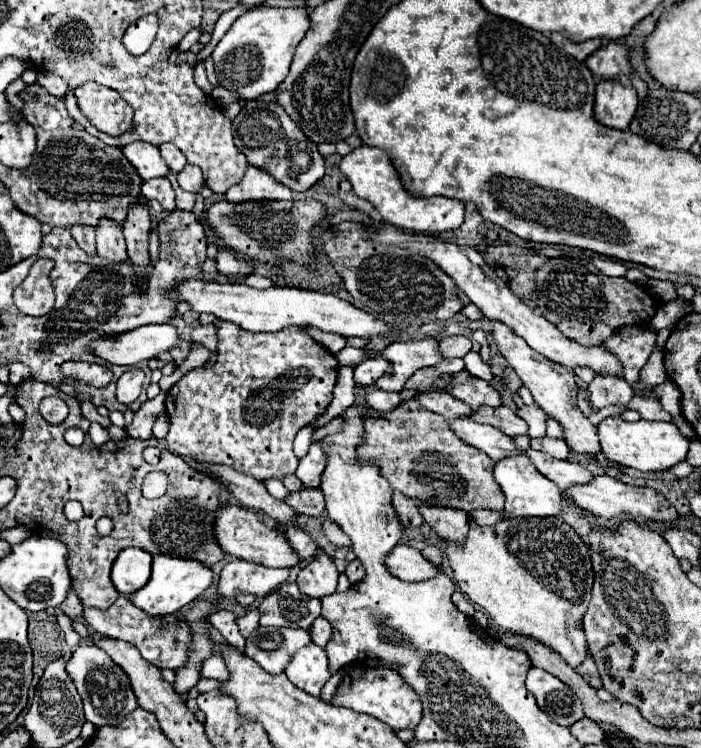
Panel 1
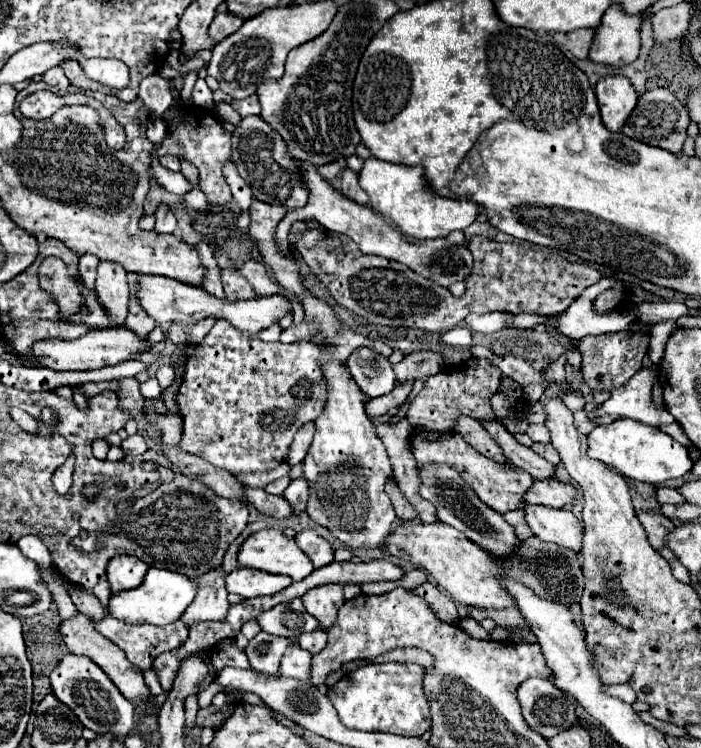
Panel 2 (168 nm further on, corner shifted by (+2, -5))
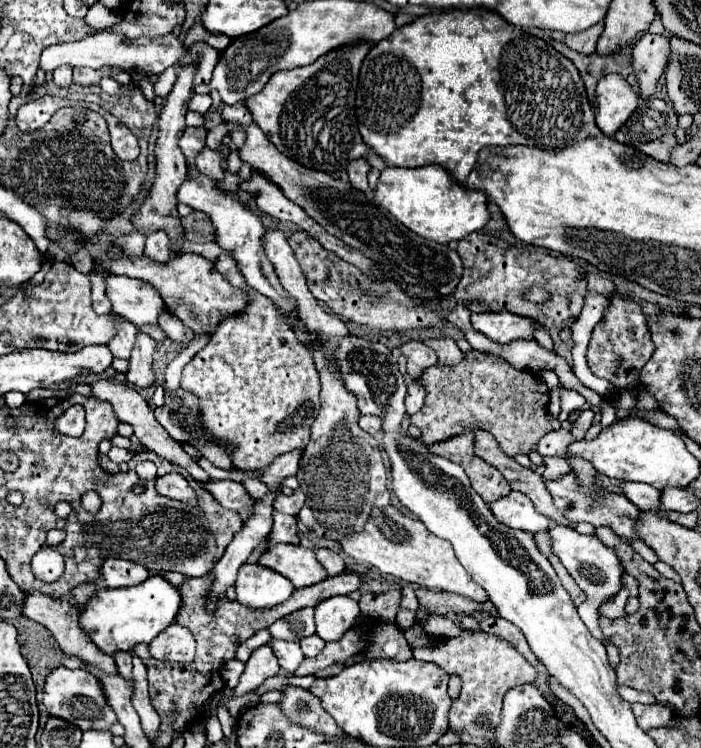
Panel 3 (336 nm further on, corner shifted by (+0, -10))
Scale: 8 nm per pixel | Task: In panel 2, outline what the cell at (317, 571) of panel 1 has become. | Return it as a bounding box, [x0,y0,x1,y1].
[302,585,344,629]

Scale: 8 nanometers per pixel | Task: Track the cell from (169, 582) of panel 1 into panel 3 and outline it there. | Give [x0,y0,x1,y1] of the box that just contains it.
[80,576,182,654]

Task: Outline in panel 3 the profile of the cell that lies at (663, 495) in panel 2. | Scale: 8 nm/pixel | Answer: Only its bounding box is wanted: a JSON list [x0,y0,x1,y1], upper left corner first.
[622,482,662,512]

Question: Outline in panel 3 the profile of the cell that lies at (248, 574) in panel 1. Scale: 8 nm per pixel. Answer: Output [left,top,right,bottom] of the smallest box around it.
[236,564,294,608]

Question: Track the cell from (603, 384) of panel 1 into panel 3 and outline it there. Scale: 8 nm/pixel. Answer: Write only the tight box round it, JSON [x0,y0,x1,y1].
[586,292,654,390]

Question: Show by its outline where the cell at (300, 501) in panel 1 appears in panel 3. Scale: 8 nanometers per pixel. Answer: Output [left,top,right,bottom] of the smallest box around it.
[204,480,258,512]

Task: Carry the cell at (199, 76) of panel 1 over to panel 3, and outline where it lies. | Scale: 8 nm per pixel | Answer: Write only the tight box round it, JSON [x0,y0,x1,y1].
[188,94,212,114]

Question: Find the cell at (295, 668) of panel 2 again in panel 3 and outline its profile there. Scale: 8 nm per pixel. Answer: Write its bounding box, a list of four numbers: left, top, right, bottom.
[272,640,304,674]

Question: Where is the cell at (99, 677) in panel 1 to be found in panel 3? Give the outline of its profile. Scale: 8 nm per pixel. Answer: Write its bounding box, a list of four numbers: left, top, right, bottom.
[44,666,118,730]

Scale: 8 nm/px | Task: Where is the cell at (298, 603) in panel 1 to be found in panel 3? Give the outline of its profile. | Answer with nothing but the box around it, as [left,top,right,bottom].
[268,608,316,642]

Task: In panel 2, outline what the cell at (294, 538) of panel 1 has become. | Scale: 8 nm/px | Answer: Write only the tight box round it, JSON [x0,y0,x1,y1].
[296,531,334,569]

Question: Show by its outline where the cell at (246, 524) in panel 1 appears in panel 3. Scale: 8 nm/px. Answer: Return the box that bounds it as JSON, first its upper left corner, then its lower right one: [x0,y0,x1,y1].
[258,544,328,588]

